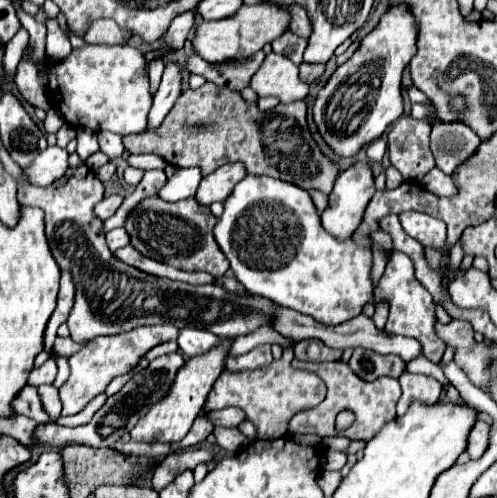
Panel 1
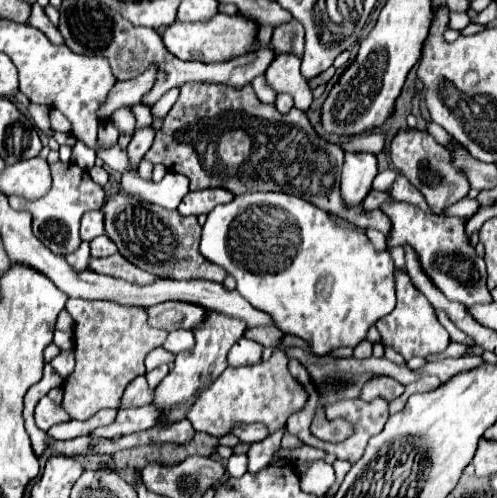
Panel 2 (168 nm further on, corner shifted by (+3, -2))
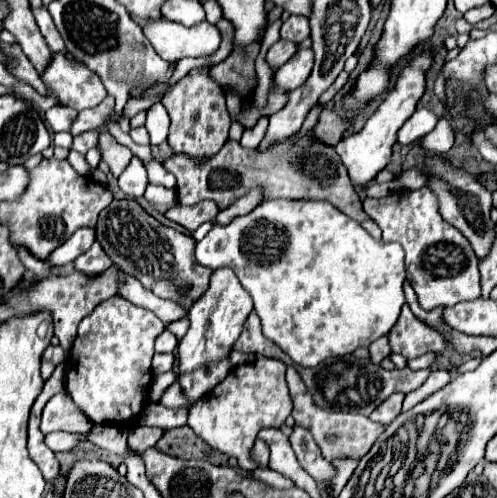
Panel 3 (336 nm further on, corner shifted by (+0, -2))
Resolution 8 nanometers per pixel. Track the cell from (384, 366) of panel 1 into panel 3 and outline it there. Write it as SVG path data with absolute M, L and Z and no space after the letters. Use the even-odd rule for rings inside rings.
M401 392L391 394L387 400L383 400L383 402L373 410L373 414L371 414L369 418L375 420L375 422L381 422L381 424L393 422L393 420L397 418L397 414L401 412L401 402L403 402L403 398L405 398L405 394L401 394Z

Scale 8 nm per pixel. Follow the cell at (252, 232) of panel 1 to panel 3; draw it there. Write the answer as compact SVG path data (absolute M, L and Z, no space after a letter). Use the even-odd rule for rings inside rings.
M287 198L263 200L263 204L259 204L249 214L235 216L227 226L213 222L213 228L209 230L209 234L197 244L195 258L197 258L199 264L203 264L203 266L207 266L211 270L229 266L237 274L237 278L241 280L243 288L251 294L251 298L255 302L255 312L261 318L261 324L263 324L263 334L269 340L273 340L275 344L279 344L291 356L293 362L297 362L299 366L305 366L305 368L313 368L315 364L319 364L325 358L331 358L331 356L351 354L355 348L369 346L377 338L385 336L393 328L393 324L397 322L401 306L405 304L405 294L403 294L403 282L405 282L403 248L399 248L399 244L387 244L387 242L373 240L369 236L369 232L357 220L351 220L339 208L335 208L333 204L327 204L323 200L287 200Z

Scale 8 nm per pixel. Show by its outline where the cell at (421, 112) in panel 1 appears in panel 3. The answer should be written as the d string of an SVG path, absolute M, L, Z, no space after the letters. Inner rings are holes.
M417 108L413 116L399 130L399 144L413 144L415 140L429 134L437 124L437 116L427 108Z

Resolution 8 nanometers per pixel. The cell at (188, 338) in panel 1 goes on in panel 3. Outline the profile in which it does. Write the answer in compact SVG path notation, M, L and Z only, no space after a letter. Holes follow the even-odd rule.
M167 330L155 342L155 352L173 352L175 348L177 348L177 338Z

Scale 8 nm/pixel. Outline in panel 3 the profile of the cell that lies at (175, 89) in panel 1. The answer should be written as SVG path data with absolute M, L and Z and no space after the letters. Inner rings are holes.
M133 156L123 174L119 176L119 188L131 198L139 198L143 196L145 186L147 186L147 170L143 162L137 156Z

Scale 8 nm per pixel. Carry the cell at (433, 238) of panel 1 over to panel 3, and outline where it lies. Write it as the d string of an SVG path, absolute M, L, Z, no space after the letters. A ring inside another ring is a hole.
M429 188L419 190L399 190L387 198L365 198L363 200L365 212L379 224L383 230L385 242L399 242L405 250L405 264L407 264L407 278L417 292L419 304L425 310L435 306L453 306L463 300L477 300L481 298L481 274L479 274L479 258L473 252L469 240L451 224L447 224L439 216L439 202Z

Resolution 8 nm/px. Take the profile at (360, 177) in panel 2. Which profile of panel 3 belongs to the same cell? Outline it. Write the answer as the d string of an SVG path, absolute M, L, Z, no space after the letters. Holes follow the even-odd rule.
M429 54L413 58L413 62L399 74L399 80L395 84L395 88L387 94L387 98L381 102L377 112L367 120L363 130L357 132L357 134L345 136L337 144L337 152L339 152L341 162L345 164L345 168L349 172L349 178L351 178L353 186L361 186L361 188L367 186L389 164L391 148L397 142L397 132L405 124L405 120L415 112L415 106L425 92L425 74L427 74L429 66L431 66L431 56Z

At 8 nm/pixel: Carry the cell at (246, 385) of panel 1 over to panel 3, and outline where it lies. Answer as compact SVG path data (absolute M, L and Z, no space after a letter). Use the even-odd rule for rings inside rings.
M259 356L251 364L235 366L223 382L203 394L189 408L187 424L211 448L235 456L241 466L241 456L247 456L257 432L265 426L281 426L293 410L293 400L285 382L285 364L275 358Z

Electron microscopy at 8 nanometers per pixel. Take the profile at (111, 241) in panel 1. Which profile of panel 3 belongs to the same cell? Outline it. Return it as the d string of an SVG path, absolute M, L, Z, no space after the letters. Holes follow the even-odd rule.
M95 242L85 254L81 254L77 260L75 260L75 268L79 268L81 272L85 272L87 276L93 276L97 272L103 272L111 266L111 258L105 254L105 250L101 248L99 242Z

